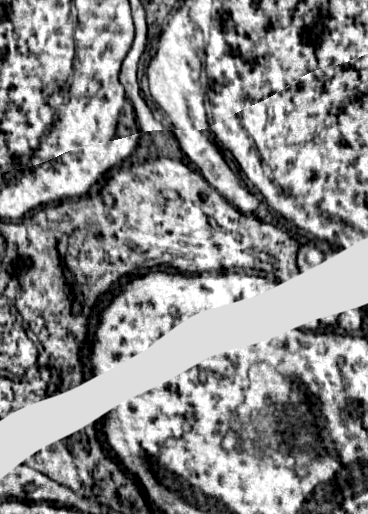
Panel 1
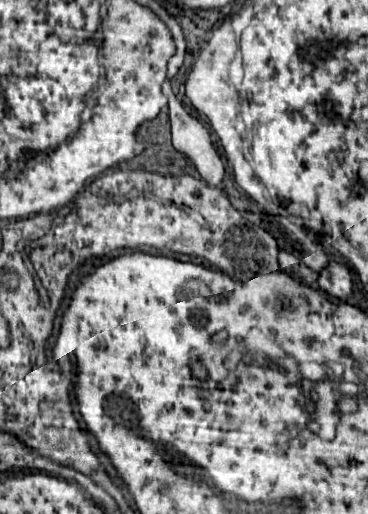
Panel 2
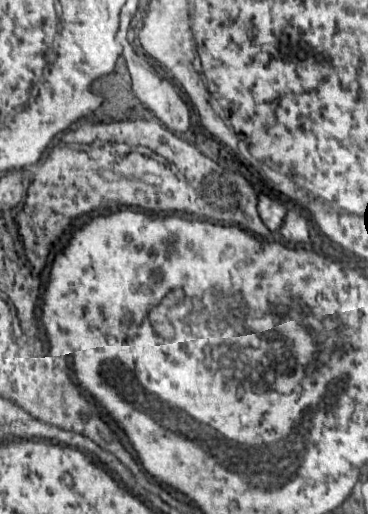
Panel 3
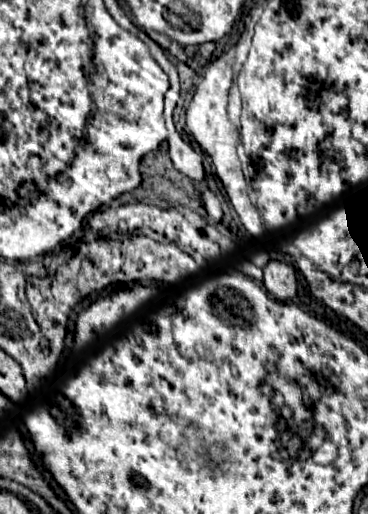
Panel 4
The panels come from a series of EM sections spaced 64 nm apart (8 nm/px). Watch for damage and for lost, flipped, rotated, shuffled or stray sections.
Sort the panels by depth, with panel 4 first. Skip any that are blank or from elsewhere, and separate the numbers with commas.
4, 2, 3, 1

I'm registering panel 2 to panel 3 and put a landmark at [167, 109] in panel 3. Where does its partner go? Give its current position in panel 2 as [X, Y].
[204, 164]

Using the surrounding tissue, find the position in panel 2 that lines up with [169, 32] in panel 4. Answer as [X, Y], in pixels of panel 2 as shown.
[175, 0]

